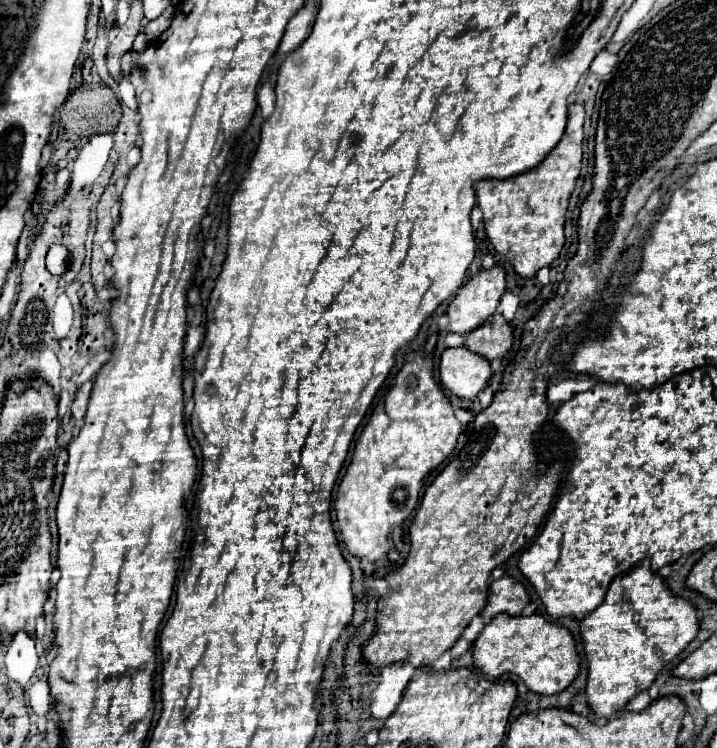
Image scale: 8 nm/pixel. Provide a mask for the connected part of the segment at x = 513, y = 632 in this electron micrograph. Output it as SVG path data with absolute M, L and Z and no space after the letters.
M542 615L494 617L472 643L472 659L474 665L486 675L498 679L506 673L514 673L530 691L540 695L556 695L564 691L578 675L578 653L574 637L568 629L548 623Z

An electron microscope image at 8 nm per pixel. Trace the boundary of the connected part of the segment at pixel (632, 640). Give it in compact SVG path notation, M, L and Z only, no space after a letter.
M650 561L638 563L628 575L618 575L604 597L604 603L586 615L580 623L584 653L588 661L588 681L586 681L586 697L588 705L594 711L596 717L612 719L620 709L626 707L626 703L636 695L646 691L660 669L670 663L680 651L686 649L686 645L696 637L698 633L698 617L692 603L686 599L674 597L670 589L664 585L664 581L650 569Z

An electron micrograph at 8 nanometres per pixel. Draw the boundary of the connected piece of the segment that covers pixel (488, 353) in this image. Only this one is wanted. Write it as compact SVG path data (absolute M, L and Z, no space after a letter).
M494 313L464 337L464 347L486 357L488 361L504 357L512 347L512 327L500 313Z

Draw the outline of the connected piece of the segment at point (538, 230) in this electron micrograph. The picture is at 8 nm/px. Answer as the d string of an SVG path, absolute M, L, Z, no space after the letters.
M584 105L568 107L568 125L560 143L534 169L510 179L486 179L474 185L478 207L484 211L486 235L494 249L504 255L522 277L534 277L538 269L550 265L564 247L564 223L568 199L576 187L582 167Z

